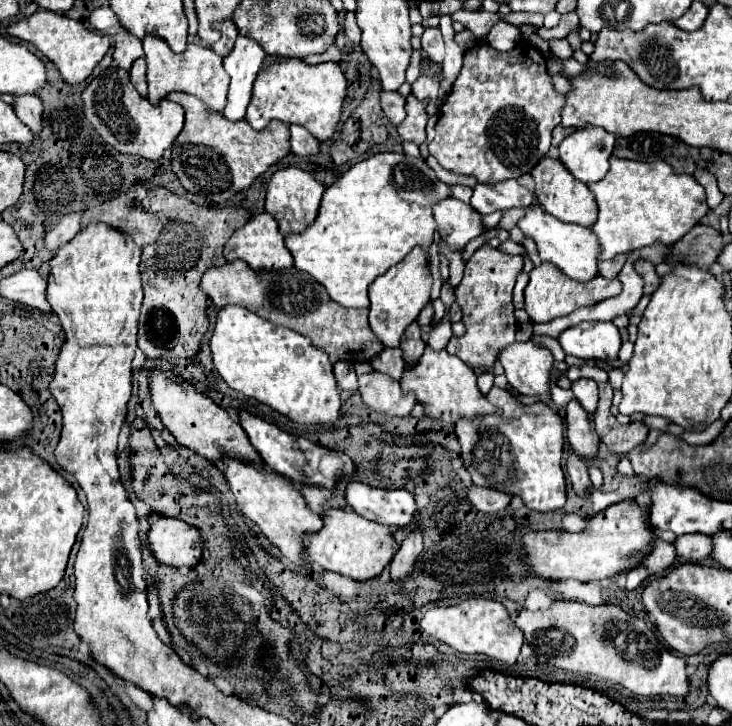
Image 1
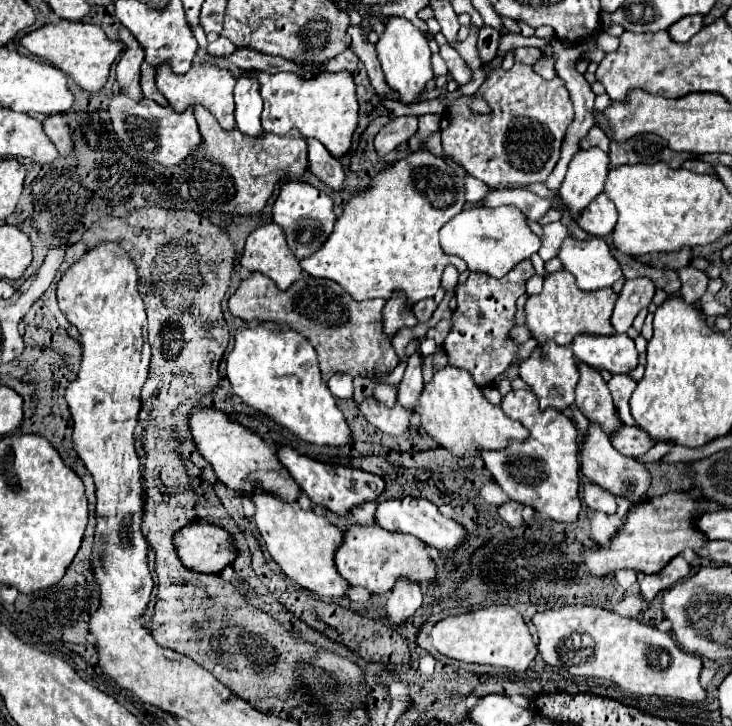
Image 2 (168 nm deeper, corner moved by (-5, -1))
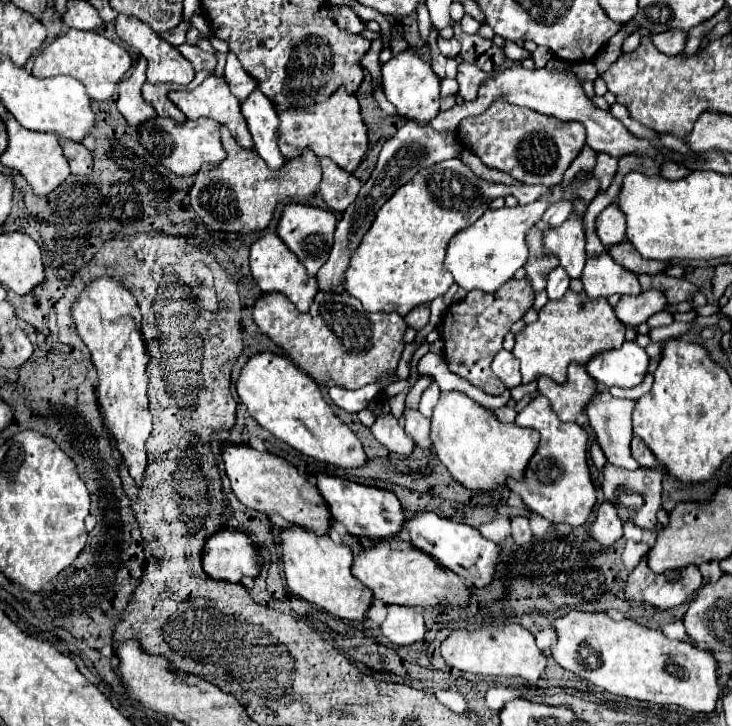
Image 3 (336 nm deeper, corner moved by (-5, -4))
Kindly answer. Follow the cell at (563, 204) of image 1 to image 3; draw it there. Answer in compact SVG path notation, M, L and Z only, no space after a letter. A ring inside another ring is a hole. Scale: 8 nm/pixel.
M608 205L596 219L596 235L608 247L624 241L626 237L624 231L626 231L626 217L618 209L618 205Z

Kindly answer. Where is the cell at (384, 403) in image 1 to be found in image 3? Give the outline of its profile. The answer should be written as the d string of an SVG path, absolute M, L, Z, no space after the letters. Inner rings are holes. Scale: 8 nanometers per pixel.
M382 415L376 419L376 423L370 427L370 431L374 433L374 437L388 447L394 453L402 453L408 455L414 447L414 441L410 441L410 437L406 437L406 431L400 427L398 419L394 415Z

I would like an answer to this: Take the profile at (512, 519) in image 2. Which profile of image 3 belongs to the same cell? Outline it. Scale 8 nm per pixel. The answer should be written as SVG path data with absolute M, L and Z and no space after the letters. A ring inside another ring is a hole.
M512 517L512 537L518 545L522 543L528 543L530 537L532 537L532 531L528 527L528 519L526 517Z

